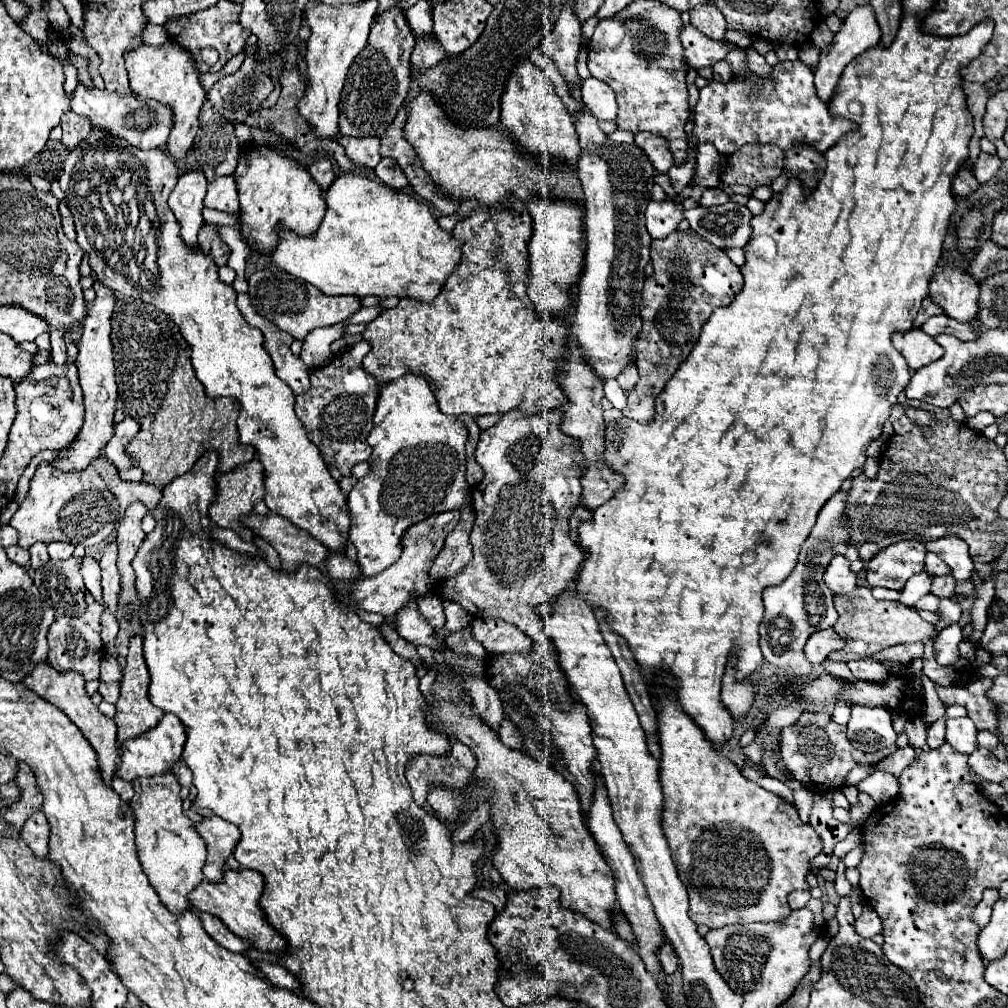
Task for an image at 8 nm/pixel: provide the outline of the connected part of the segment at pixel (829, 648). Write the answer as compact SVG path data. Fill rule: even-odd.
M829 627L829 629L817 631L809 637L809 641L805 645L805 655L813 665L819 665L827 659L829 653L841 651L843 647L845 647L845 643L841 641L841 637L837 637L833 627Z

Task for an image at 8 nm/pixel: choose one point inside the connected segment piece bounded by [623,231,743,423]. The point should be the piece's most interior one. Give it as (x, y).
(670, 330)

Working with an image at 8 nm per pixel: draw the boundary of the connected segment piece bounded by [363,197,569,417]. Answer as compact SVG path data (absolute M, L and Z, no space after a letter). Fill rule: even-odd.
M511 197L509 199L509 207L503 207L503 209L495 209L495 207L481 207L481 209L475 209L473 215L469 215L467 219L459 221L453 229L453 235L457 239L463 241L461 245L461 261L457 265L457 269L449 275L449 279L445 281L439 297L433 301L433 303L417 303L417 301L409 301L409 299L401 299L397 307L393 309L387 309L383 311L373 323L367 325L365 333L363 333L363 339L371 343L371 353L367 353L367 357L363 359L363 369L367 373L371 373L379 385L385 385L389 381L395 381L407 373L415 373L415 375L421 375L425 377L427 381L433 383L435 387L435 395L437 395L437 405L439 409L445 413L445 415L471 415L471 417L479 417L479 415L487 415L487 413L509 413L513 409L521 409L523 413L527 415L533 415L533 413L541 413L541 411L549 411L549 409L561 409L567 401L565 393L561 391L561 387L557 385L553 373L557 371L559 367L559 357L563 355L565 351L565 335L567 335L567 329L565 325L569 323L559 323L559 321L553 321L553 323L543 323L539 321L537 313L535 313L535 305L529 301L527 297L527 265L529 265L529 253L527 253L527 243L533 235L533 219L527 211L527 205L521 203L521 199L515 199Z

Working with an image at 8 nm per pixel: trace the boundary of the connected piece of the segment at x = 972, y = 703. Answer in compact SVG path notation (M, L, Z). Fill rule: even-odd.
M967 675L967 683L963 681L963 685L949 685L949 687L939 687L937 685L937 693L941 697L941 701L945 705L951 703L959 703L967 709L967 715L973 719L975 727L981 729L989 729L993 733L997 733L997 711L995 711L995 703L991 703L985 693L987 689L993 685L993 681L989 677L979 677L979 675Z

